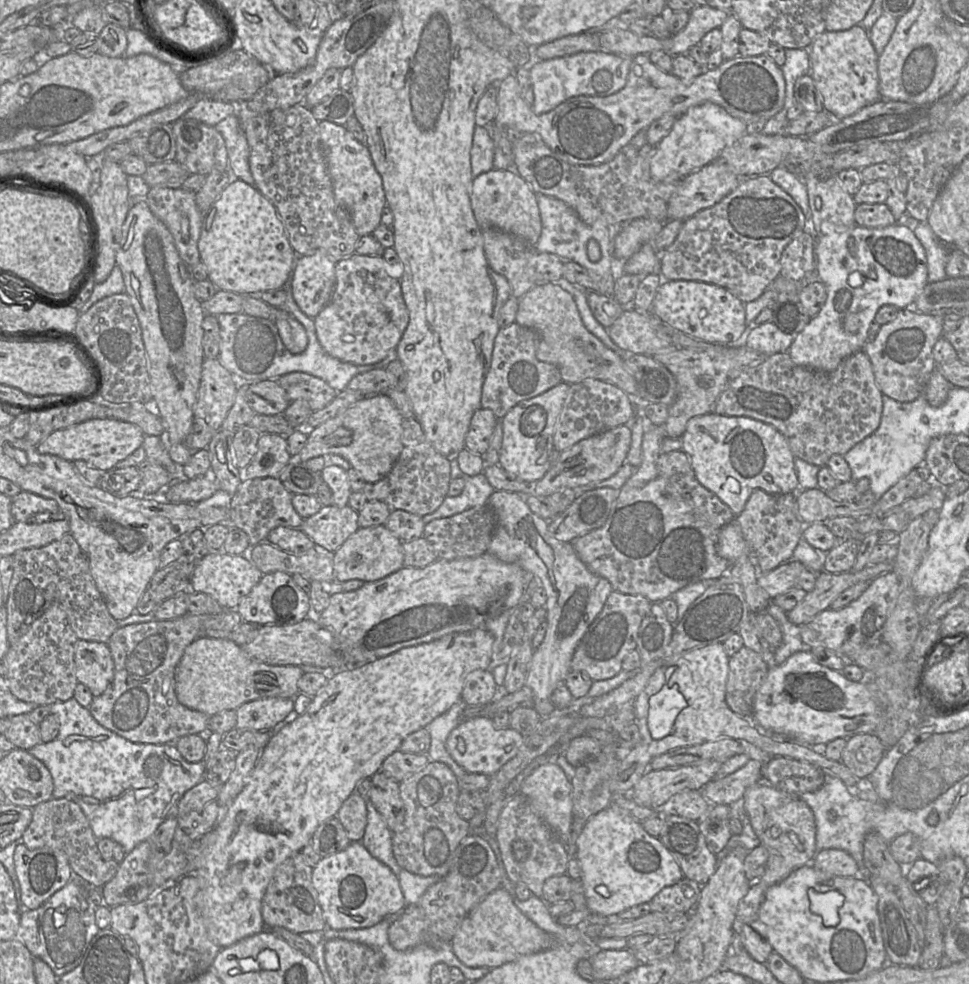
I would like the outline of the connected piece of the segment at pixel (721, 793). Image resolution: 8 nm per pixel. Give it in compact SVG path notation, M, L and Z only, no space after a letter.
M750 759L732 774L708 782L701 793L710 804L739 804L746 790L762 780L762 765L759 760Z

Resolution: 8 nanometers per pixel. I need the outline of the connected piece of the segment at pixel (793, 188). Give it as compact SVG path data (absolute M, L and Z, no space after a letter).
M777 167L768 174L769 178L787 192L801 208L805 216L805 225L803 232L816 238L811 210L809 207L809 198L807 188L802 178L799 178L788 172L785 168Z

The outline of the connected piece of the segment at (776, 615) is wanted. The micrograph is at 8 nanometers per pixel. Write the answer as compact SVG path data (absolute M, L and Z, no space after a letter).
M771 601L766 612L778 622L783 635L781 645L773 652L776 665L783 664L794 653L808 649L801 640L800 626L791 623L779 606Z

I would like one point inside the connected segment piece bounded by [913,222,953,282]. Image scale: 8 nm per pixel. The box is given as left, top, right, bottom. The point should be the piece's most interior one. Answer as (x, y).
(936, 251)

